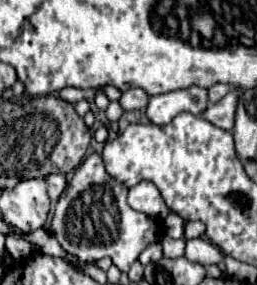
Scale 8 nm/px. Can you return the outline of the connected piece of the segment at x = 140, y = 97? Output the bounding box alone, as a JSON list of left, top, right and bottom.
[119,87,149,111]

